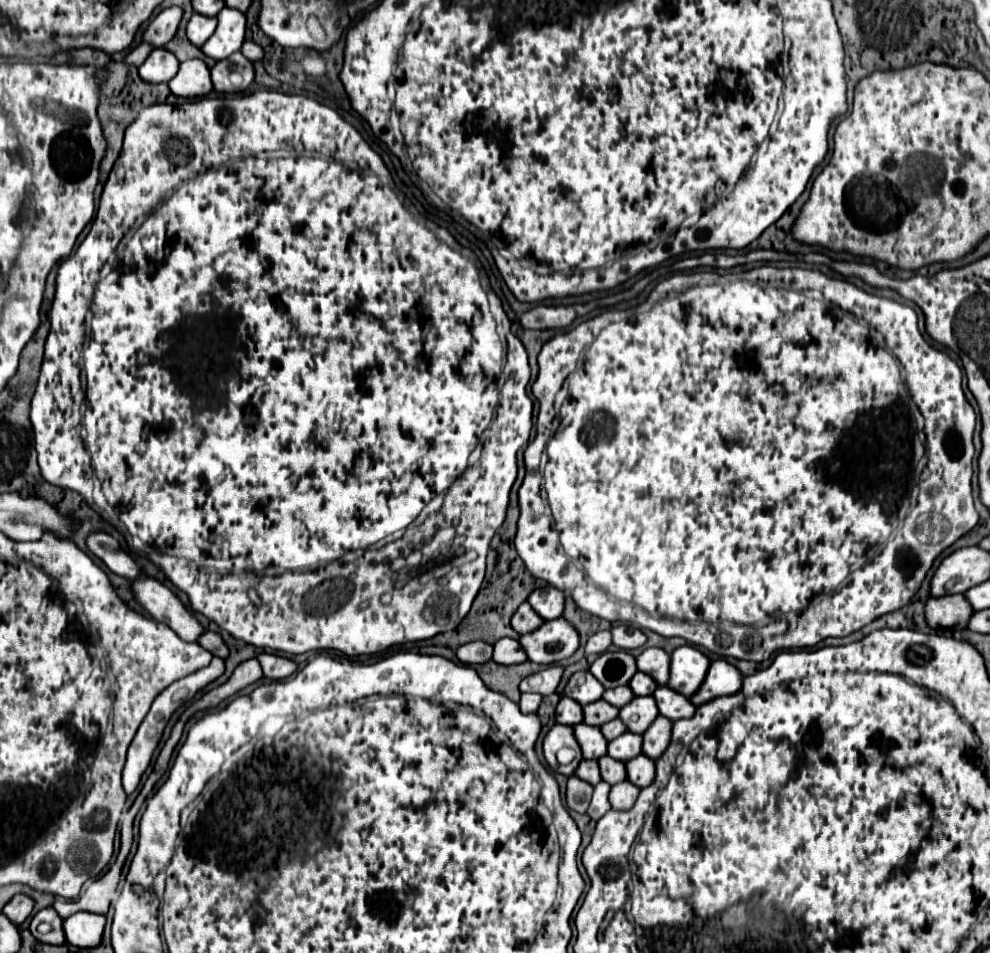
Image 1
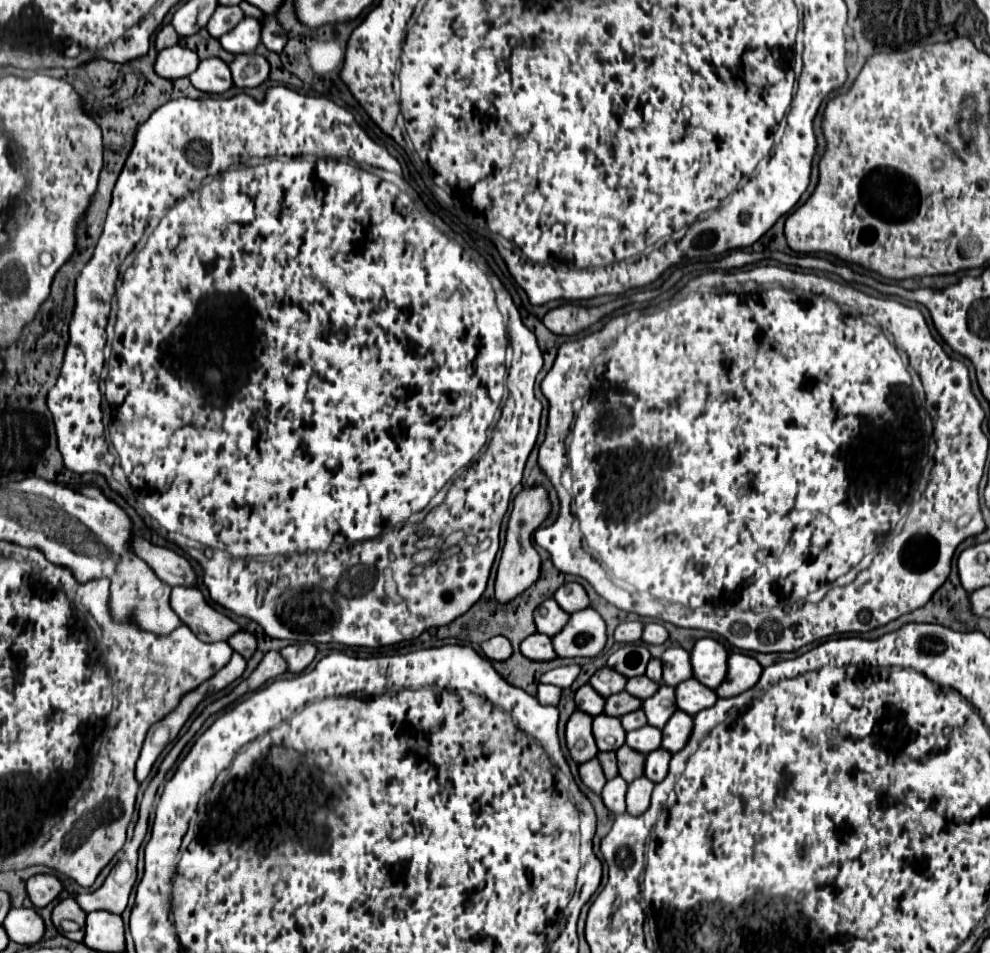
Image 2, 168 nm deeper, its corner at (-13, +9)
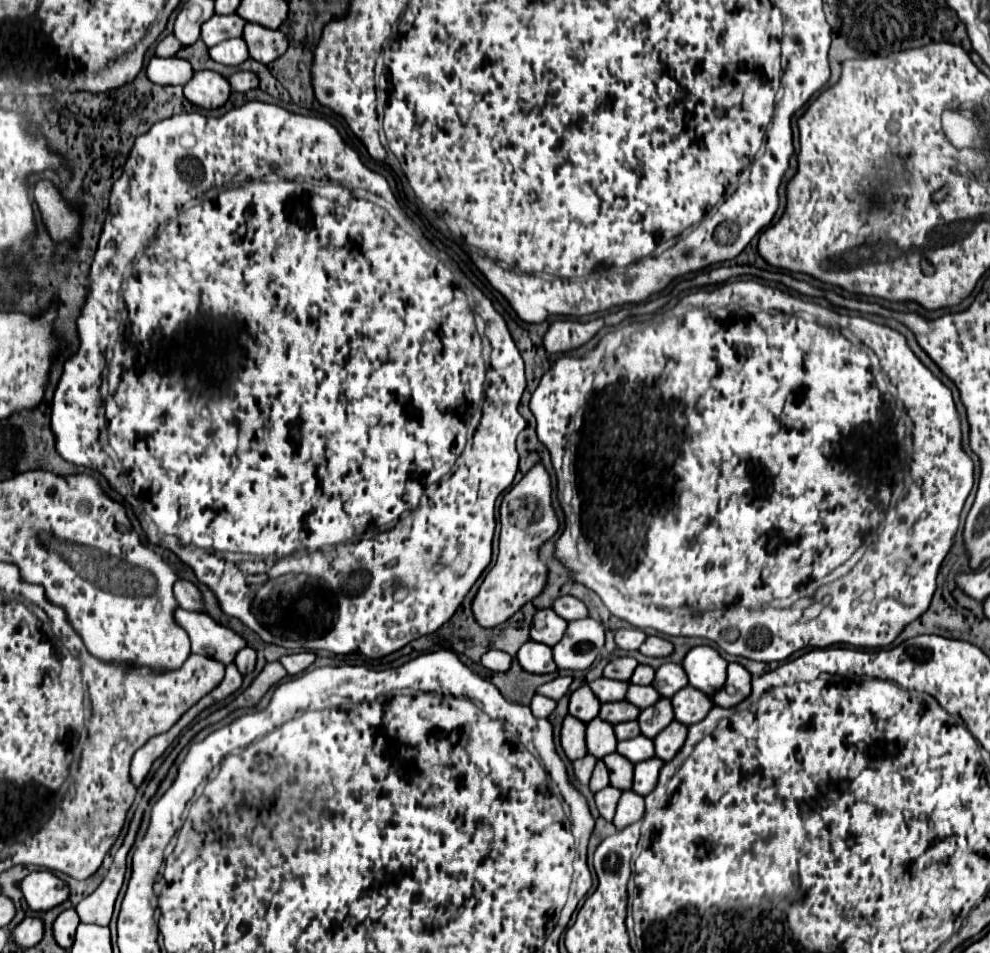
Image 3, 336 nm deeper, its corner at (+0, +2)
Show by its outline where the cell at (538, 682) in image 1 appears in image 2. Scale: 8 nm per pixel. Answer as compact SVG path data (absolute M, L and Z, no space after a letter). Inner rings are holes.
M566 665L566 667L558 667L558 669L552 669L548 673L542 675L540 683L550 683L550 685L558 685L562 689L570 687L574 683L574 679L578 677L580 673L580 665Z

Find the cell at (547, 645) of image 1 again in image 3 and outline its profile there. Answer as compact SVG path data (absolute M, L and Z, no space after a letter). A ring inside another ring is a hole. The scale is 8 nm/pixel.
M593 618L573 620L569 622L563 638L553 646L553 660L561 670L587 670L595 662L603 644L605 644L605 630L599 622L595 622Z

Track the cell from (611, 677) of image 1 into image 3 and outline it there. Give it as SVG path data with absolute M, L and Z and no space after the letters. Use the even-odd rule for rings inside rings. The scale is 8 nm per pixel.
M615 656L615 658L611 658L609 664L605 666L603 676L605 676L605 678L611 678L611 680L629 682L635 666L637 666L637 660L635 660L635 658L631 658L631 656Z

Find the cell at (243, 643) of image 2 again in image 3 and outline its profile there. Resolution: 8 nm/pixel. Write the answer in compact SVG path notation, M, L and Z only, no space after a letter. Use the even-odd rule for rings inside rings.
M245 646L243 650L239 650L237 656L235 656L235 666L239 668L241 674L251 672L255 668L255 650L249 648L249 646Z

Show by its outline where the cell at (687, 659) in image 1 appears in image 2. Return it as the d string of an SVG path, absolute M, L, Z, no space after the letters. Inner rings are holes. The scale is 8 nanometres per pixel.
M700 639L696 641L692 653L692 667L694 667L694 677L710 687L716 689L724 679L726 679L726 665L728 665L728 651L722 643L716 639Z

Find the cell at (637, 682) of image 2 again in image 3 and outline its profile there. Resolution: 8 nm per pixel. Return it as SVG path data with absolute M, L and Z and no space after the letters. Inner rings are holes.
M629 684L629 690L627 690L627 696L625 700L635 704L637 708L647 708L651 704L655 704L655 700L659 700L659 692L655 692L653 686L635 686L635 684Z

